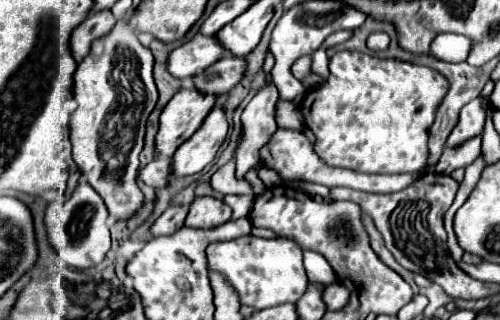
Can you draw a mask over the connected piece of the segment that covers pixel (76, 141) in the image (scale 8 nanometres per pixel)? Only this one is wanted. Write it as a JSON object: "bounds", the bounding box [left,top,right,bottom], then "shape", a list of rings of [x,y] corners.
{"bounds":[70,19,158,221],"shape":[[[122,19],[116,23],[114,33],[102,41],[94,41],[92,53],[74,73],[72,95],[78,107],[70,115],[72,159],[116,221],[132,219],[144,203],[144,195],[136,185],[136,175],[140,167],[138,155],[144,147],[146,121],[158,101],[152,69],[154,57],[150,49],[140,45],[128,21]]]}

